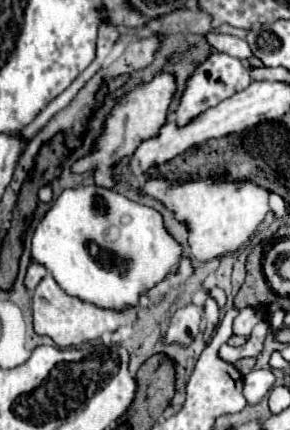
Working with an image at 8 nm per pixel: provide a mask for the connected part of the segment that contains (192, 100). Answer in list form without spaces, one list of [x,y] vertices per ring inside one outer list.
[[[213,51],[203,63],[199,63],[195,67],[195,71],[189,75],[187,79],[187,85],[185,85],[185,91],[181,95],[181,103],[179,107],[175,109],[175,117],[177,117],[177,127],[185,127],[189,125],[195,117],[199,117],[201,113],[205,113],[207,109],[219,105],[221,101],[241,93],[243,89],[247,89],[249,85],[253,83],[251,79],[251,73],[247,69],[247,65],[237,59],[237,57],[231,57],[227,53],[221,53],[221,51]]]

